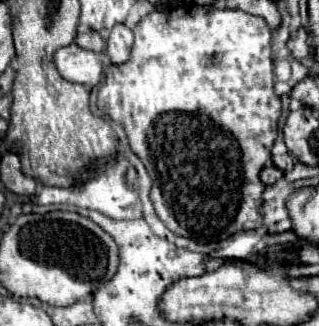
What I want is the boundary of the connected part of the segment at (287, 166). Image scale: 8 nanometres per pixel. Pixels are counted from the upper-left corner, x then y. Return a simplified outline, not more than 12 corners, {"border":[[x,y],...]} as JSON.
{"border":[[291,152],[275,154],[273,164],[283,172],[295,166]]}

